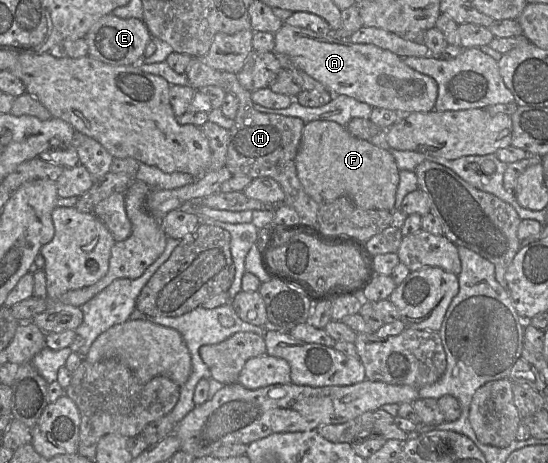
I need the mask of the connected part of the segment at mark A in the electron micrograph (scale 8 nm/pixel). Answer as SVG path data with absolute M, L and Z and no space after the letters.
M284 23L274 34L273 52L287 58L292 65L322 83L334 95L350 96L373 108L393 110L399 114L435 110L438 96L436 81L410 68L398 55L373 44L354 44L336 37L336 31L320 35L307 28Z

